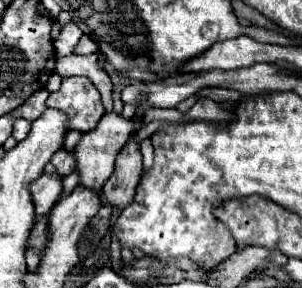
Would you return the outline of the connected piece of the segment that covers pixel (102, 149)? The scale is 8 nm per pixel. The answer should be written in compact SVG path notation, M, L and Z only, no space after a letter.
M107 112L99 120L97 128L93 128L91 132L81 136L81 140L75 146L75 156L77 156L79 174L81 174L81 186L101 192L103 184L113 174L113 164L115 164L115 158L117 158L119 150L125 146L125 142L131 136L131 132L133 132L133 120L127 120L117 112Z

